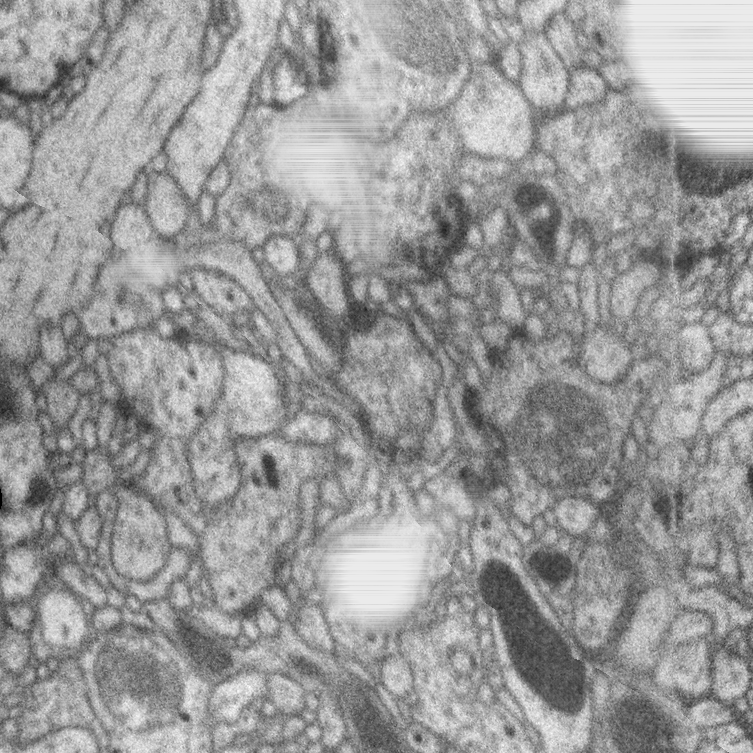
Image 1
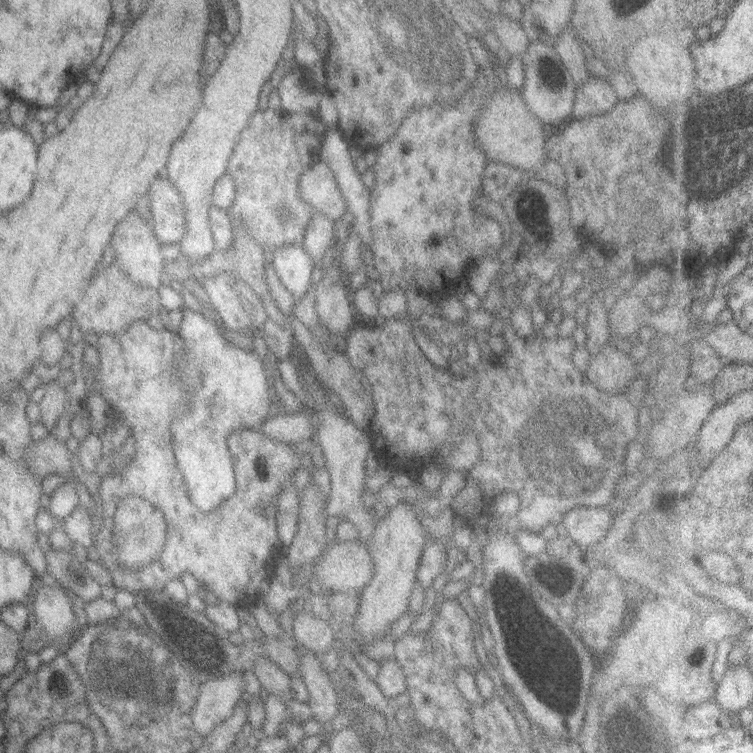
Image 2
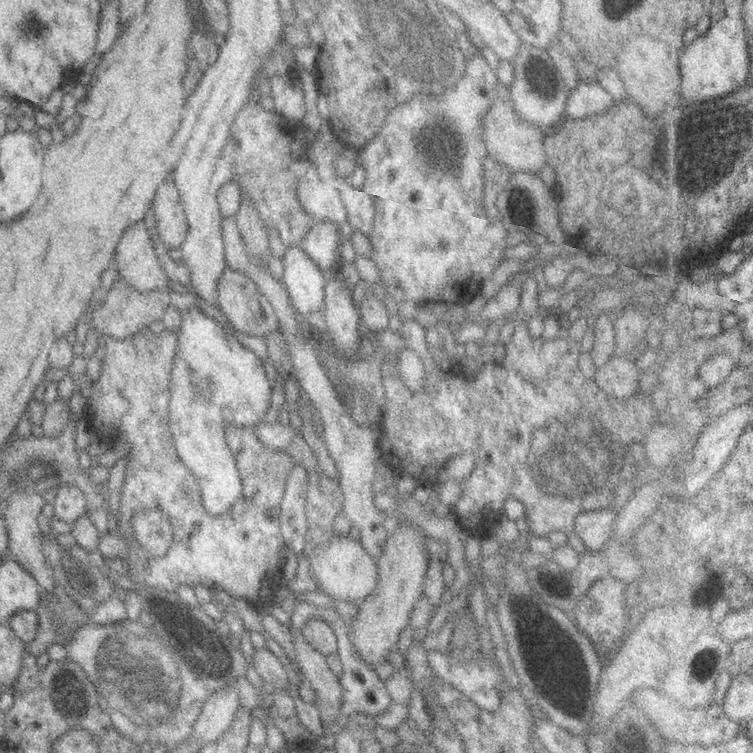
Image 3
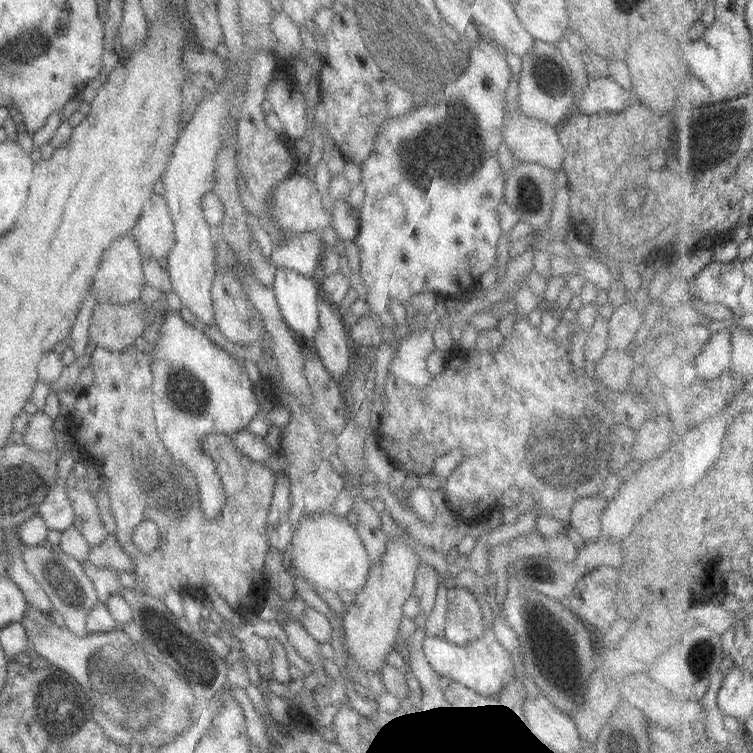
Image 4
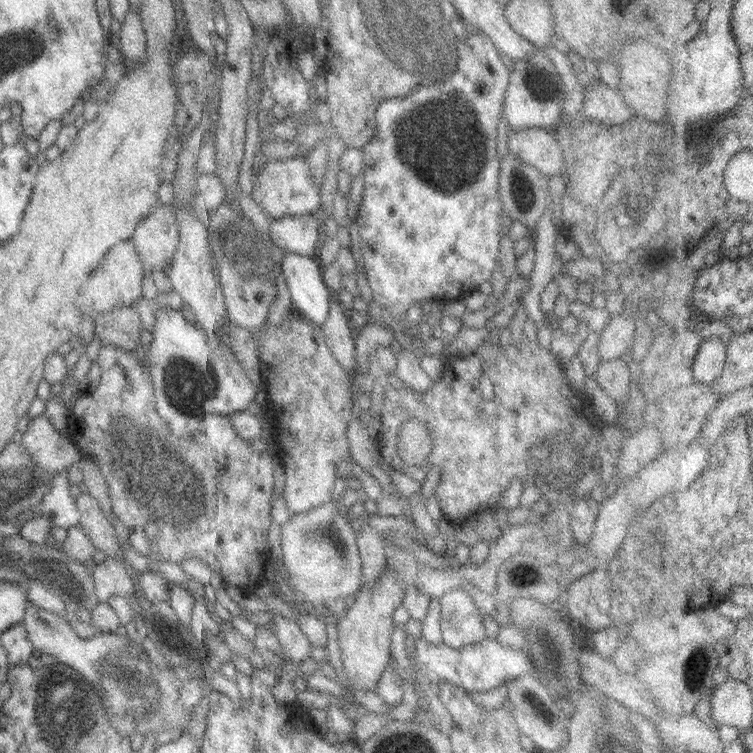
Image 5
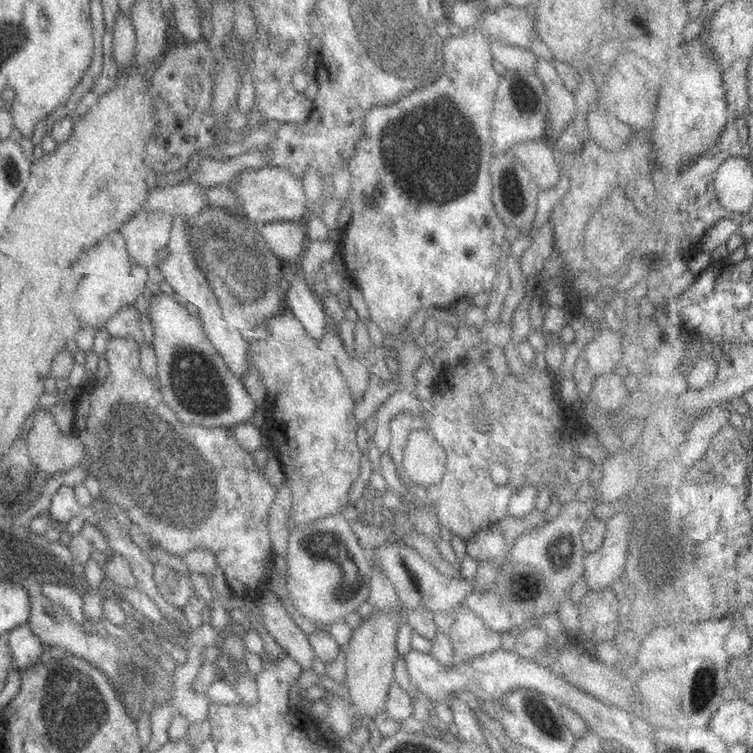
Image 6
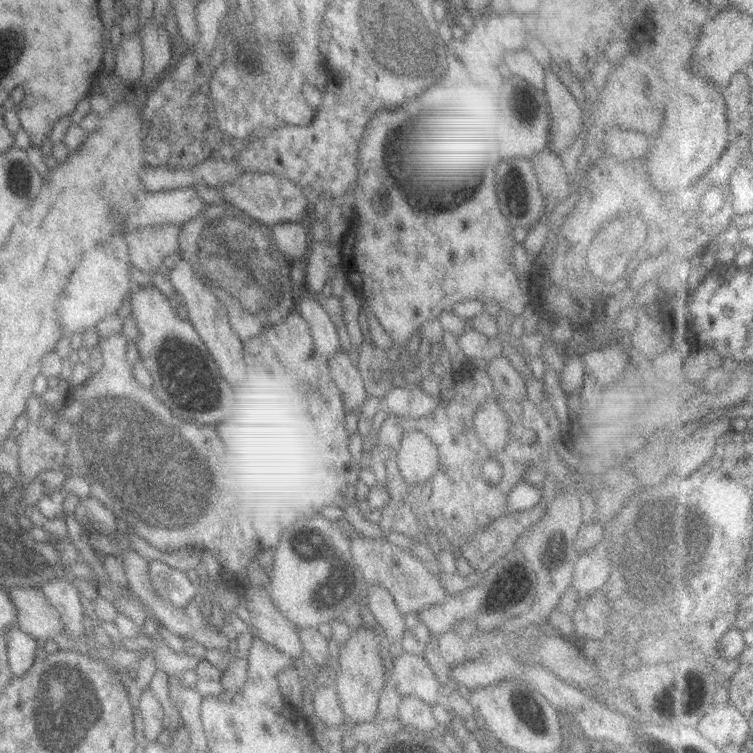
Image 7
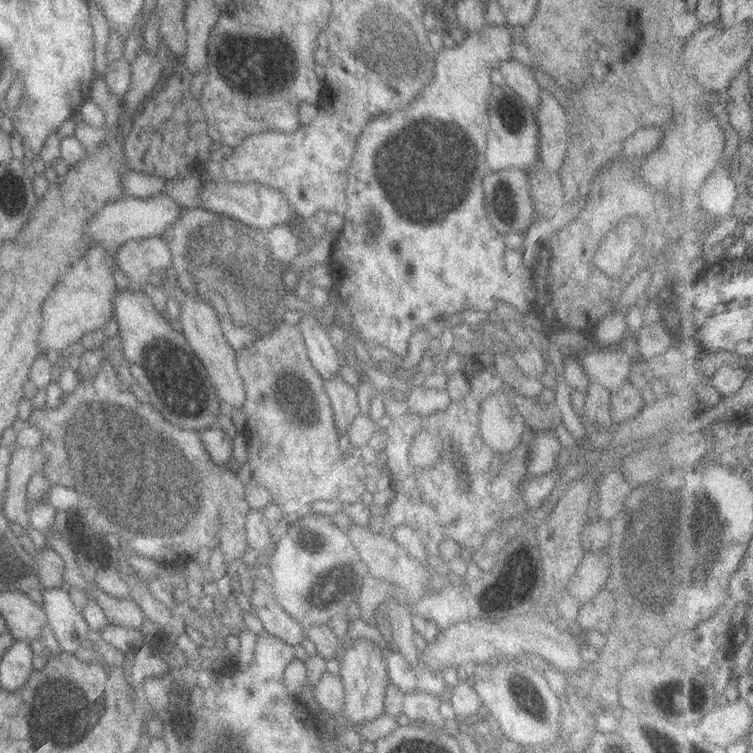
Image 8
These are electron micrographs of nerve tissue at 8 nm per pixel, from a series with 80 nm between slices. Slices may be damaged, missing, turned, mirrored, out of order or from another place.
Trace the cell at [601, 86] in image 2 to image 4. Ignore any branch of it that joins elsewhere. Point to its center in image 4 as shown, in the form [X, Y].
[600, 96]

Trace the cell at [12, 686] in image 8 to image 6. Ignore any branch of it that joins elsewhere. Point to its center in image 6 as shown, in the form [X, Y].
[25, 649]

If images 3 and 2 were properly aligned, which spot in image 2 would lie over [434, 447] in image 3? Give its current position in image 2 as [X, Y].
[426, 445]

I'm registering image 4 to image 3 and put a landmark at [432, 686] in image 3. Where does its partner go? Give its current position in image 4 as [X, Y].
[428, 673]

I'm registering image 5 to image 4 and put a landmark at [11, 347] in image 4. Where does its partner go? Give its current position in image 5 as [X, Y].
[15, 345]

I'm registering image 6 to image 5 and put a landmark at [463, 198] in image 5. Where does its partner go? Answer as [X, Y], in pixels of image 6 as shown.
[455, 204]

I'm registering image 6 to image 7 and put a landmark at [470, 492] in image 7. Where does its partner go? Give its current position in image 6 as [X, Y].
[478, 495]

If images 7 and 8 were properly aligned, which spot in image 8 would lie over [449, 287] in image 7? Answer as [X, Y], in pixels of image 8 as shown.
[442, 294]

